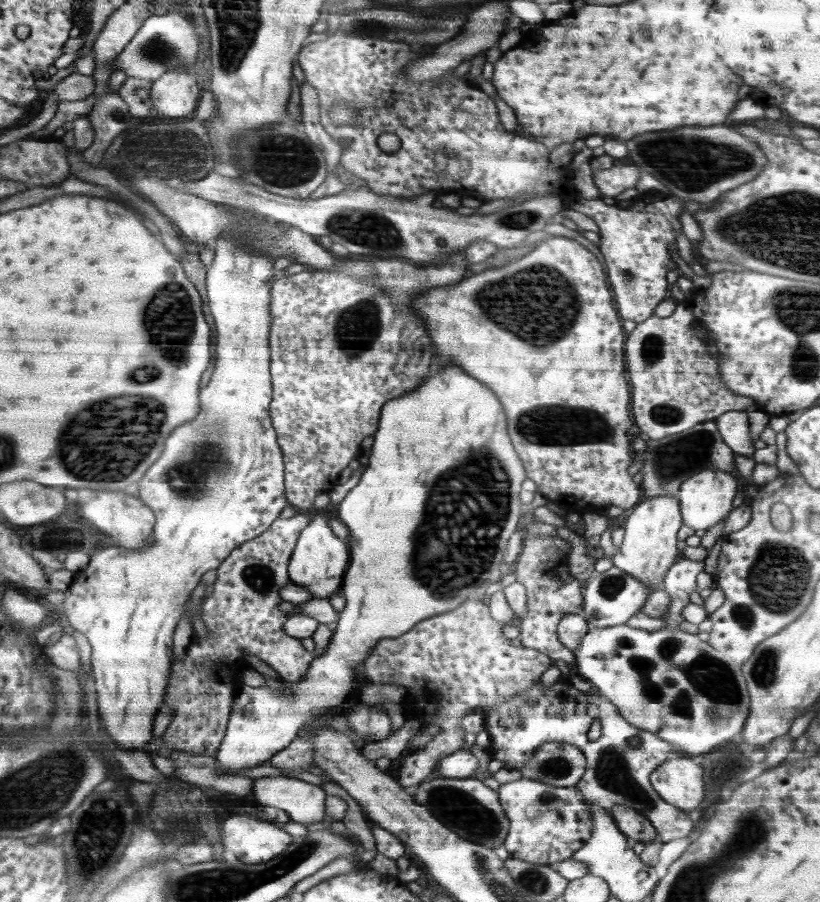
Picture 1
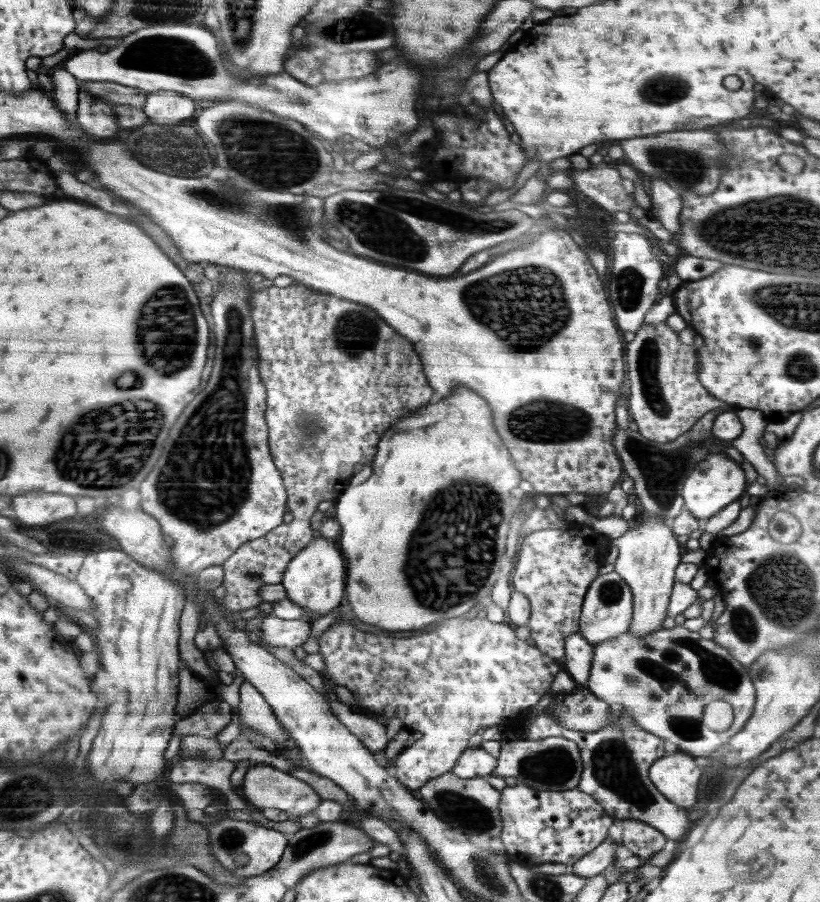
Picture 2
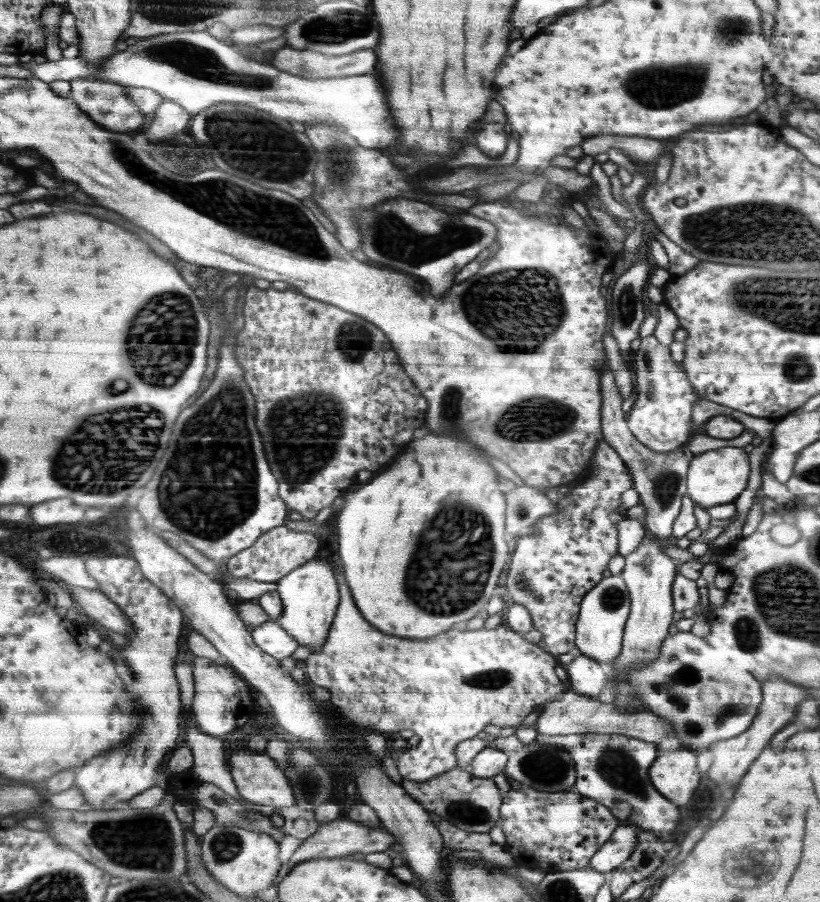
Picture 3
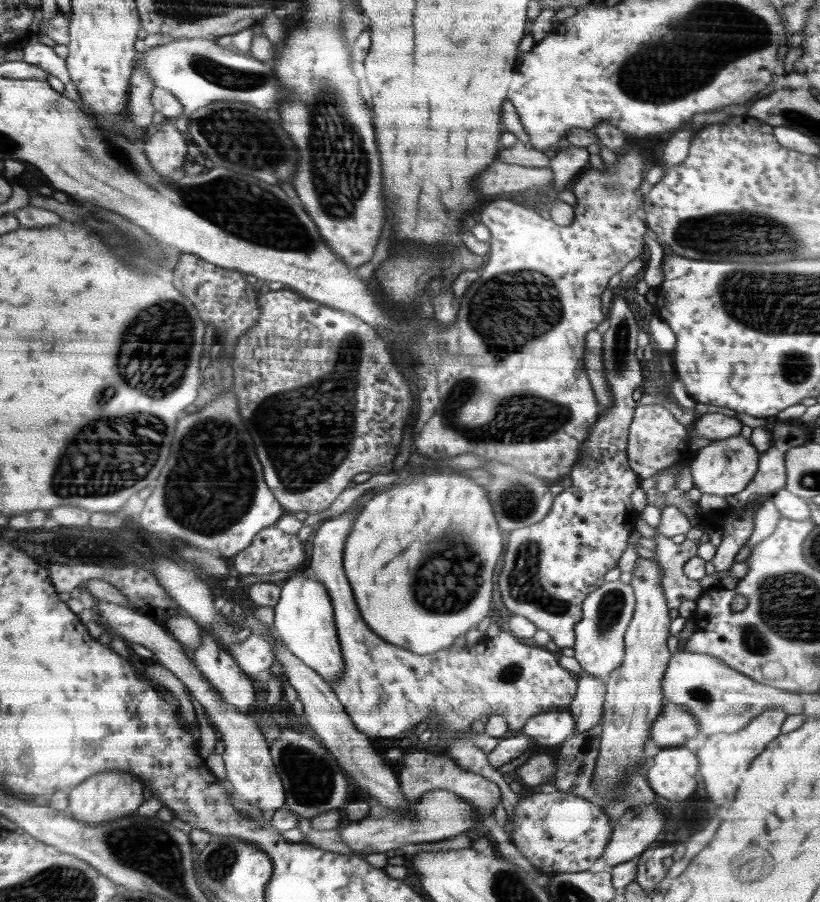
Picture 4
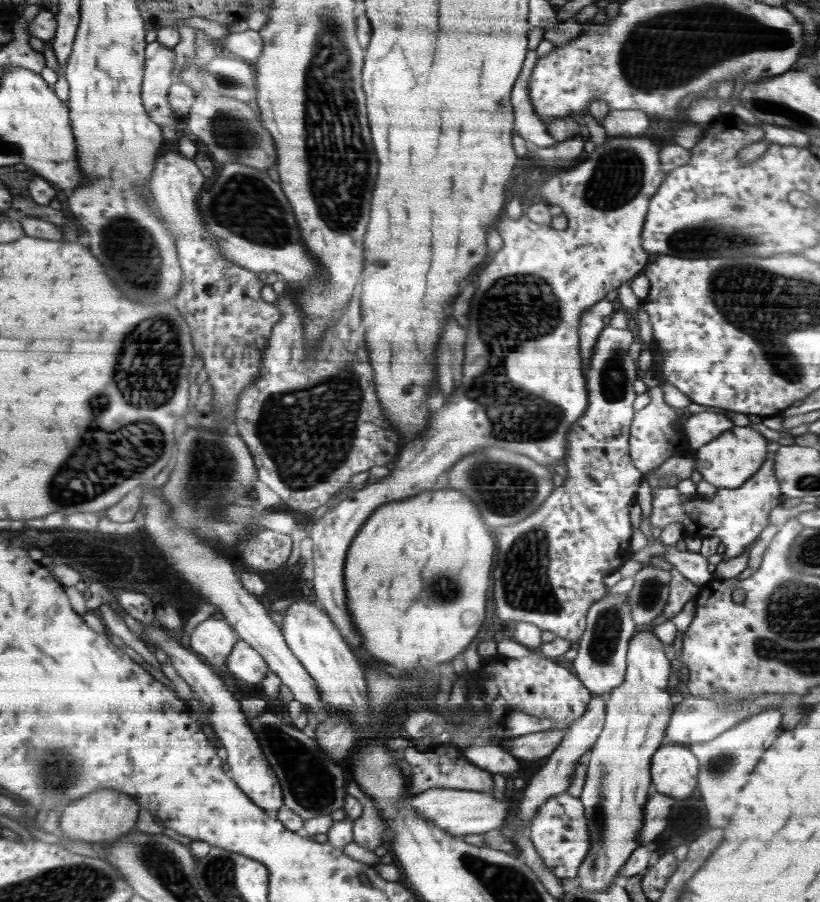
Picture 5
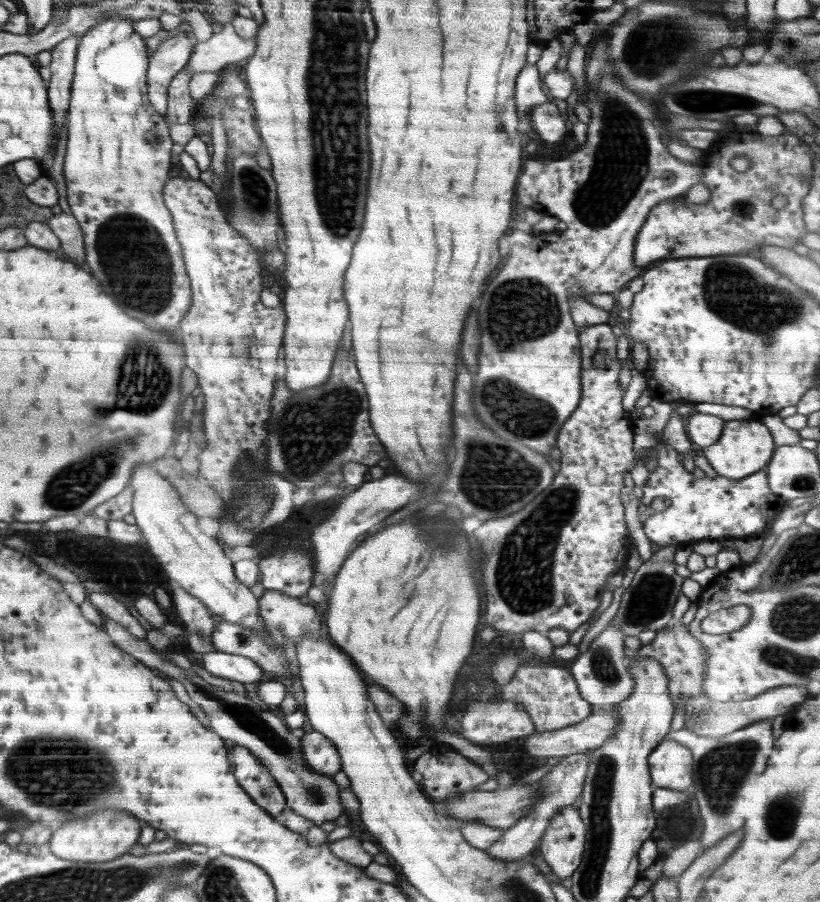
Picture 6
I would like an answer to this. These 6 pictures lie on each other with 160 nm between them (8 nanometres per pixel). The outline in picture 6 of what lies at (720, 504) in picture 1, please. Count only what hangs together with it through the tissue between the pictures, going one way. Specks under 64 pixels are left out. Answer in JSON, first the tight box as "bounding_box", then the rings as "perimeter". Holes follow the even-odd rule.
{"bounding_box":[701,420,774,480],"perimeter":[[[732,420],[728,422],[728,426],[724,426],[724,436],[701,453],[706,455],[710,466],[718,475],[730,480],[740,480],[765,469],[766,464],[771,462],[772,452],[774,442],[771,431],[761,420]]]}

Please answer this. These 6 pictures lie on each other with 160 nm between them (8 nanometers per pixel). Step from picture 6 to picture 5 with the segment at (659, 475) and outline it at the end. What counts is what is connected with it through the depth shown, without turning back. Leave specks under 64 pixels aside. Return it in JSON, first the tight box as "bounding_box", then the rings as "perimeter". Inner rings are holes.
{"bounding_box":[630,388,786,561],"perimeter":[[[660,388],[649,390],[650,403],[636,411],[635,422],[631,425],[630,452],[637,469],[647,472],[658,468],[666,458],[678,456],[686,448],[686,436],[681,428],[674,428],[674,424],[680,425],[676,418],[676,410],[666,406],[662,400],[663,392]],[[774,458],[763,462],[759,472],[746,484],[735,489],[717,488],[711,497],[679,497],[676,487],[659,487],[653,492],[649,524],[656,528],[667,528],[670,524],[681,524],[684,533],[694,538],[719,536],[725,551],[723,561],[746,553],[746,548],[755,543],[760,532],[769,525],[770,511],[775,506],[786,504],[779,481],[775,477]]]}

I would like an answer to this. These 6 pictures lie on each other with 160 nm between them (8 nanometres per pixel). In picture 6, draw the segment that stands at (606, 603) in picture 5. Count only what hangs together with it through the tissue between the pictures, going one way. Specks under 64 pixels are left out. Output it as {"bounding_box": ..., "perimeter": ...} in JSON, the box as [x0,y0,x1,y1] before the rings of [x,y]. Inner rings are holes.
{"bounding_box":[570,622,634,708],"perimeter":[[[610,622],[606,629],[590,643],[584,654],[577,655],[570,670],[575,675],[575,681],[580,686],[580,694],[584,694],[588,702],[596,708],[604,706],[616,706],[627,700],[631,696],[634,686],[634,679],[630,673],[629,666],[632,665],[629,657],[629,651],[624,645],[623,630],[620,630]]]}

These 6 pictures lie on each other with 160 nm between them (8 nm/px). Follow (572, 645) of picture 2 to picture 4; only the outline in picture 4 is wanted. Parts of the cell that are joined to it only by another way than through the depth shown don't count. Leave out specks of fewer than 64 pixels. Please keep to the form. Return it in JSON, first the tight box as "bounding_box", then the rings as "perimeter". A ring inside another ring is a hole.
{"bounding_box":[572,671,607,735],"perimeter":[[[585,671],[578,675],[579,693],[572,702],[575,729],[572,735],[588,732],[602,721],[603,704],[607,693],[604,680]]]}

